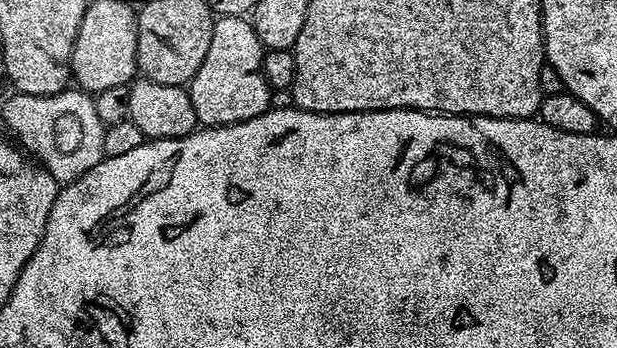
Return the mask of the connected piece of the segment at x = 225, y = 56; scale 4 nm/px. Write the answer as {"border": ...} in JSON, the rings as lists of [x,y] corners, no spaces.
{"border":[[[220,16],[213,27],[213,39],[209,39],[209,52],[205,54],[205,63],[197,71],[197,75],[189,82],[189,92],[193,111],[197,115],[199,125],[232,125],[253,119],[266,113],[271,108],[270,95],[272,88],[263,77],[264,48],[257,39],[255,29],[246,16]]]}

